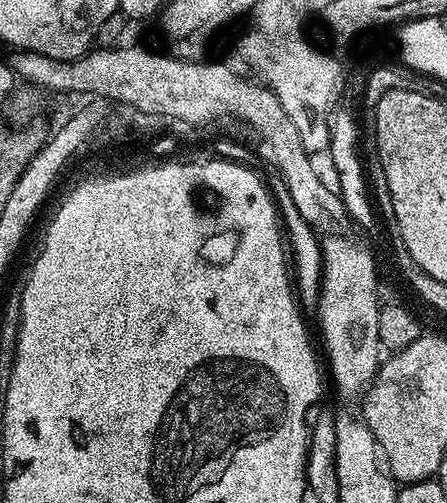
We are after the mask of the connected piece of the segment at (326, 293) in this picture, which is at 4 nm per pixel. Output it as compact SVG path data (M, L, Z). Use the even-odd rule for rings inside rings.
M346 234L327 235L322 240L323 280L319 286L319 331L323 334L323 347L327 350L327 359L331 362L331 375L339 386L339 391L347 399L358 400L367 388L375 382L381 366L381 348L377 321L379 320L379 279L375 276L375 259L363 243L354 243Z

